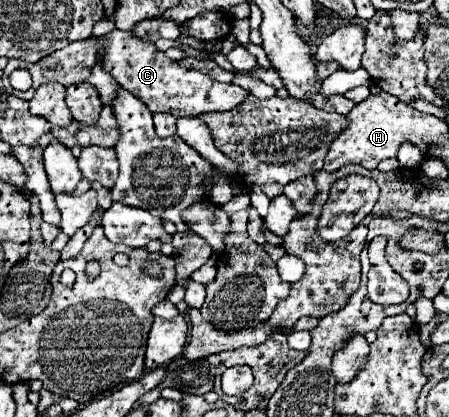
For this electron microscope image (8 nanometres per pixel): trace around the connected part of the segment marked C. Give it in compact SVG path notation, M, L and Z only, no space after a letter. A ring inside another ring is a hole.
M112 30L104 38L98 38L98 42L106 42L106 50L102 54L104 70L110 72L130 94L140 98L152 114L168 112L176 118L190 118L204 112L226 112L240 106L244 98L250 96L250 92L240 86L222 84L212 80L204 72L178 66L174 60L166 58L166 54L160 52L152 42L144 42L132 32Z

